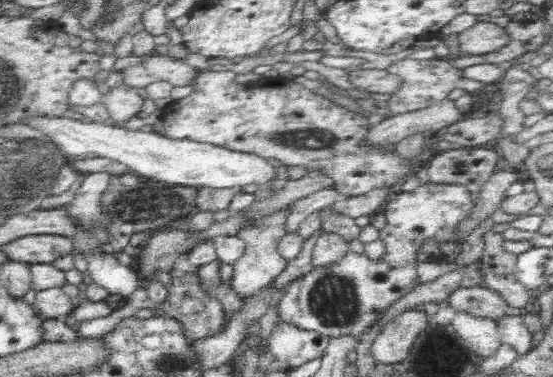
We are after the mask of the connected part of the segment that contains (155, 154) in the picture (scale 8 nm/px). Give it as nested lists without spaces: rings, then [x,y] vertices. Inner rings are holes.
[[[67,116],[55,119],[21,119],[20,123],[41,131],[71,157],[93,155],[96,158],[112,158],[113,161],[130,167],[130,171],[141,179],[163,184],[169,183],[169,185],[183,185],[183,187],[191,188],[240,189],[243,185],[250,183],[257,183],[261,186],[278,174],[285,175],[283,169],[274,168],[267,162],[267,159],[259,155],[231,151],[229,148],[198,141],[171,139],[153,131],[128,130],[117,125],[110,126],[90,121],[81,123]]]

